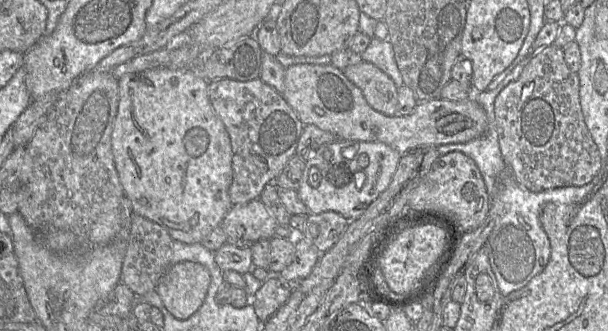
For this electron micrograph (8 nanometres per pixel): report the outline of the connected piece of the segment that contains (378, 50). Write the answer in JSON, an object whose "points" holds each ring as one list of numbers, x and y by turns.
{"points":[[373,37,366,50,361,53,361,57,386,73,398,88,404,84,395,61,393,46,388,39,380,40]]}

